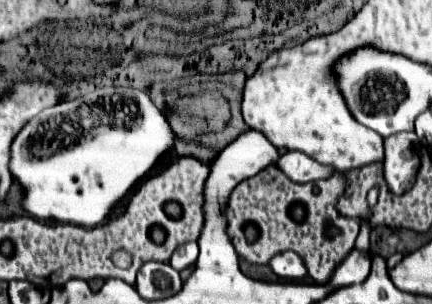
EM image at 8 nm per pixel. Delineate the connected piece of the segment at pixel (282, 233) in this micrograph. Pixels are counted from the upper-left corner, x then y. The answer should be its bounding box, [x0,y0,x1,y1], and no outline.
[227,165,359,283]

